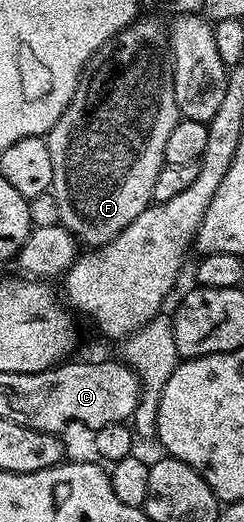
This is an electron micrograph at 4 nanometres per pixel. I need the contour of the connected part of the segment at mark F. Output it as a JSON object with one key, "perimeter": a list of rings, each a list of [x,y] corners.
{"perimeter":[[[138,17],[137,21],[132,22],[127,28],[123,28],[117,33],[117,37],[111,41],[103,43],[93,55],[87,73],[82,77],[77,86],[77,91],[72,100],[67,104],[63,116],[55,120],[55,124],[47,135],[49,151],[51,152],[51,172],[53,173],[53,184],[51,193],[59,204],[59,220],[61,225],[77,239],[78,243],[85,248],[96,248],[106,246],[139,212],[143,212],[152,202],[155,192],[155,179],[159,177],[159,172],[165,167],[165,153],[167,152],[167,139],[171,136],[171,131],[179,120],[179,113],[176,104],[175,88],[173,87],[173,71],[171,69],[170,55],[167,53],[167,26],[157,18]]]}

